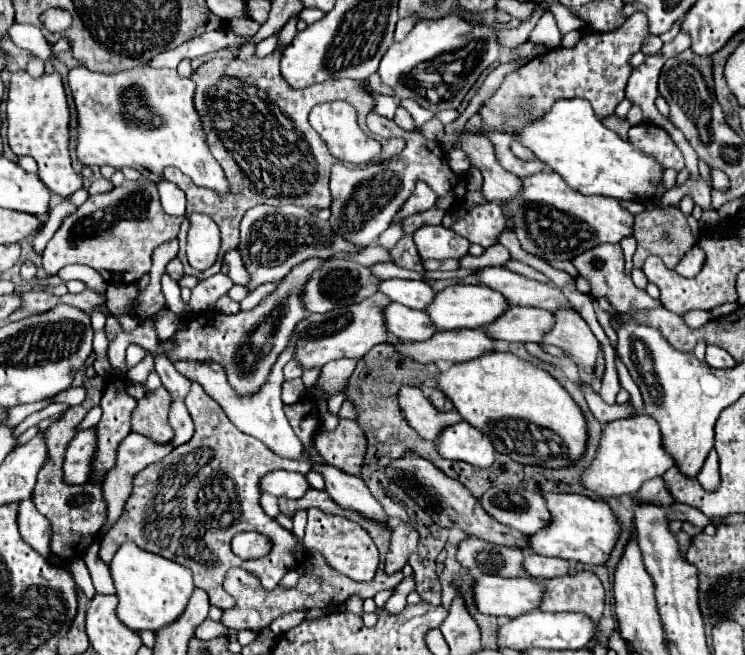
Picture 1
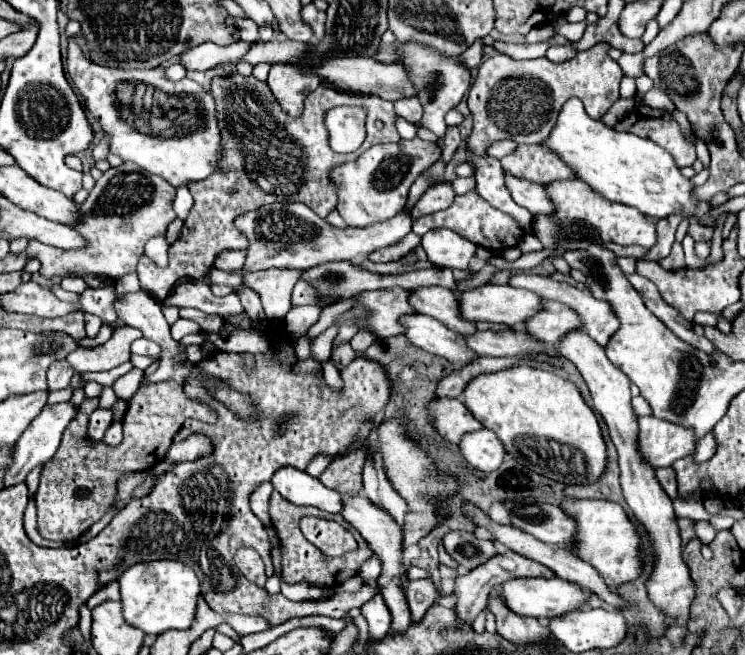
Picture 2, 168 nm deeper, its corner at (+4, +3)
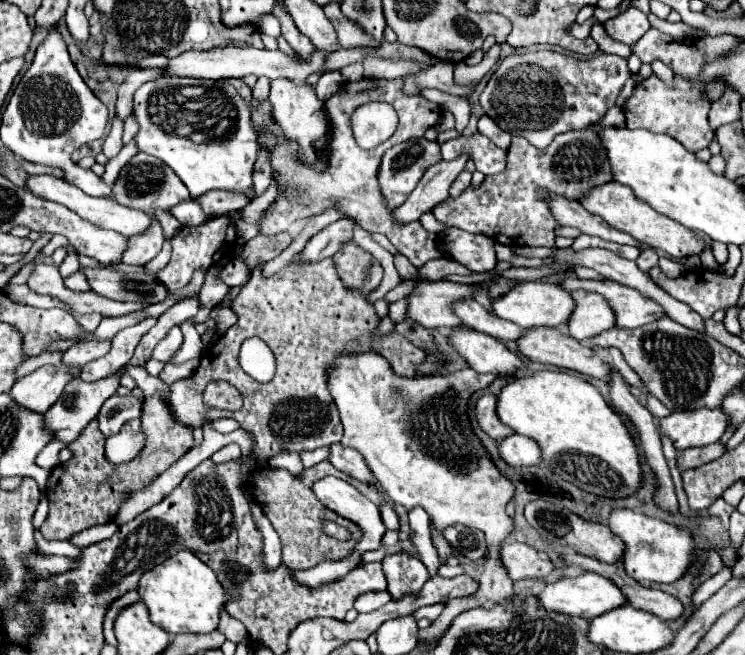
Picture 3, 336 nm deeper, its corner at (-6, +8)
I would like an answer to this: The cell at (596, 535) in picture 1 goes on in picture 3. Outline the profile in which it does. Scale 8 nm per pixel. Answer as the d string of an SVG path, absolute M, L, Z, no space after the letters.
M614 509L610 513L610 531L618 535L624 545L624 569L628 575L638 579L640 583L674 583L686 575L686 571L692 567L696 557L696 543L692 539L692 533L684 527L670 525L662 519L646 517L642 513L634 513L630 509Z

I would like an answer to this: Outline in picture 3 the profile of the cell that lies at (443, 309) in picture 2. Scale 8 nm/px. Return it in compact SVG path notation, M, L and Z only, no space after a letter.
M474 299L458 301L454 305L454 313L460 317L462 323L470 325L472 329L476 329L480 333L496 337L500 341L516 341L516 339L520 339L526 333L526 329L518 327L516 323L508 323L508 321L500 319L494 311L484 309Z

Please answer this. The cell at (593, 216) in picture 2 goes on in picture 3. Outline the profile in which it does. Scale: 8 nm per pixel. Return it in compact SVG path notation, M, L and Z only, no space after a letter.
M610 181L606 185L594 187L580 203L586 211L602 217L608 225L632 235L634 239L638 239L640 243L646 243L652 249L660 249L660 251L668 253L672 259L686 259L692 255L700 255L706 249L706 241L700 235L696 235L694 231L686 229L684 225L660 215L658 211L648 207L648 203L644 203L642 199L636 199L636 195L632 195L628 185Z

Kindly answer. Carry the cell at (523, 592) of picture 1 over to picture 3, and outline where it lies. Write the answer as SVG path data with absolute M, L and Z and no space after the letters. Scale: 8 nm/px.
M586 573L580 577L564 577L564 579L552 581L538 595L538 599L548 611L558 611L558 613L574 615L574 617L584 617L584 619L594 619L596 615L604 615L616 607L626 605L626 597L616 587L616 583L612 583L612 579L606 579L596 573Z

